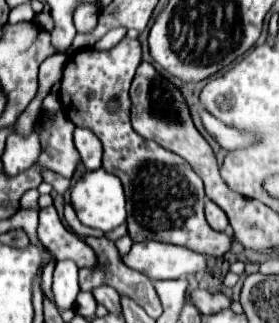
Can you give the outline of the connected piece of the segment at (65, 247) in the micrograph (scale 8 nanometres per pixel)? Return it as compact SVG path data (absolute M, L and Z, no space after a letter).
M53 205L39 211L37 237L55 255L55 259L71 259L79 267L93 267L97 261L93 249L61 223Z

